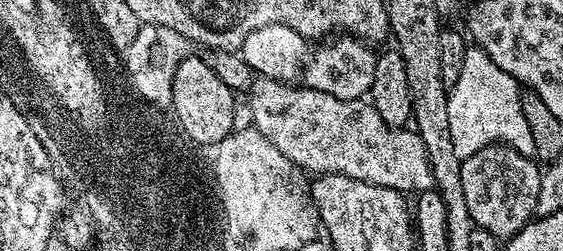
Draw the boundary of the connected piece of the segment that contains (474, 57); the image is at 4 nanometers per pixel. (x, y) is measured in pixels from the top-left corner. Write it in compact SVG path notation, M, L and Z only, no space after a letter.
M469 48L462 64L462 76L458 76L458 84L448 91L450 128L458 139L461 159L487 150L493 143L503 143L524 152L534 150L534 139L520 103L521 95L522 87L515 78L502 72L502 68L498 68L498 64L494 64L484 50Z

